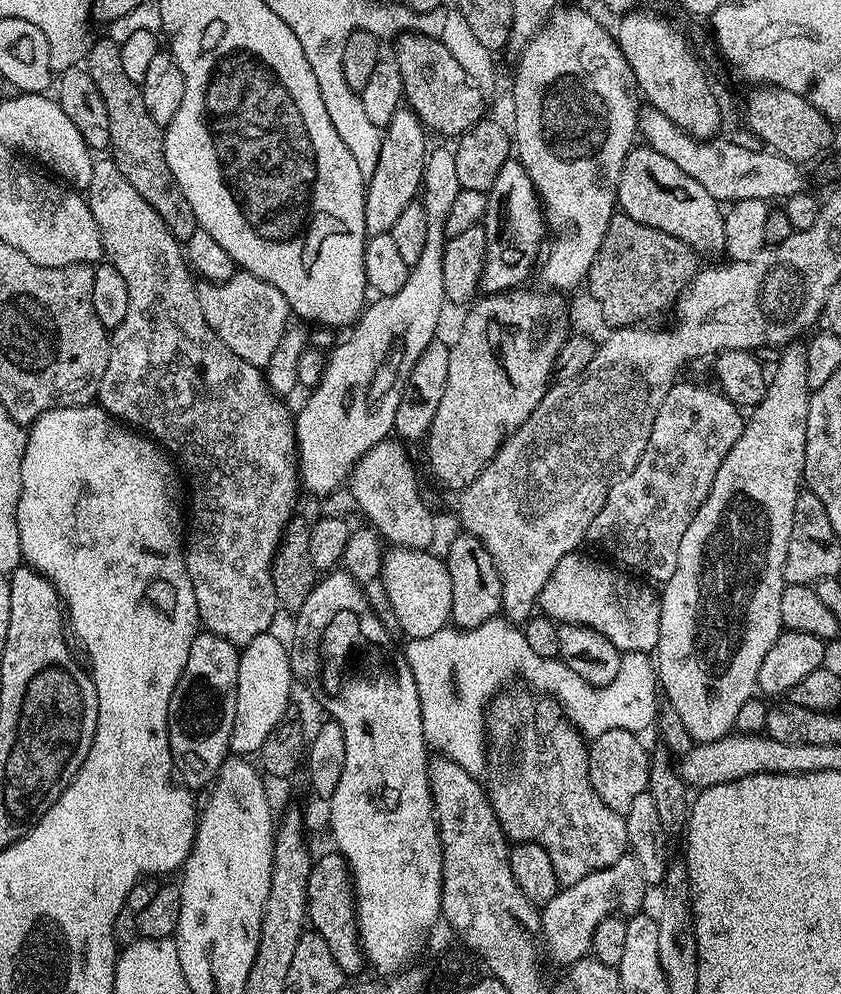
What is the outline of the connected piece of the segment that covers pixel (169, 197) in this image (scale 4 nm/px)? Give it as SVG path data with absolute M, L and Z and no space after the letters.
M109 38L93 39L87 51L86 67L90 78L94 78L94 86L98 86L98 94L102 94L102 102L106 102L106 118L110 118L110 159L116 163L118 170L122 170L126 182L130 182L130 186L134 186L134 190L138 190L138 194L154 206L170 234L174 234L176 240L186 242L198 227L194 210L190 210L190 202L186 202L174 174L170 174L170 166L166 166L164 128L150 118L143 87L130 82L126 75L119 43Z

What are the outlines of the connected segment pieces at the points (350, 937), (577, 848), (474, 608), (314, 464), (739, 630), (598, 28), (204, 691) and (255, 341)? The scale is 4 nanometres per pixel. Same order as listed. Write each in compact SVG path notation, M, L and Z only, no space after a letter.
M329 850L321 860L317 859L308 875L308 919L307 923L322 938L326 938L326 946L330 946L330 954L334 954L334 962L345 974L352 974L366 961L358 939L356 927L356 897L352 874L344 857L335 850Z
M504 690L493 696L486 713L486 768L489 773L492 771L492 777L486 780L488 799L492 801L498 822L509 841L521 844L534 842L538 846L542 846L542 850L546 850L546 854L550 854L550 862L554 862L554 874L560 879L561 885L567 886L574 882L582 882L582 878L586 878L586 874L594 874L594 870L602 870L614 862L618 862L618 858L622 858L629 851L626 822L621 813L610 810L610 806L606 806L602 802L602 798L598 798L598 794L590 782L589 745L580 729L568 719L560 701L551 695L537 694L532 690L527 690L528 692L508 691Z
M461 531L448 544L446 563L453 583L451 623L457 628L477 628L482 622L497 619L502 609L502 582L500 571L490 550L482 541L466 531Z
M451 147L436 148L428 156L428 161L422 164L422 203L426 210L426 222L428 223L428 233L426 234L426 246L422 249L422 255L419 256L418 262L411 265L408 269L408 277L406 278L406 286L402 286L402 290L398 290L398 294L393 296L386 296L383 298L376 298L376 301L369 303L364 311L360 313L355 324L351 325L348 337L337 346L331 353L326 356L326 363L324 365L324 373L320 379L320 383L315 388L307 393L308 401L301 406L300 412L295 413L294 419L296 422L296 458L298 461L298 475L303 491L306 493L313 492L316 498L323 498L329 493L337 491L341 487L340 484L349 479L352 475L352 467L362 459L369 450L374 446L378 446L378 442L389 439L394 432L394 418L398 414L398 406L402 402L402 394L408 391L408 379L414 370L414 364L418 362L418 358L422 354L422 350L426 350L426 346L430 346L432 340L437 339L438 332L436 327L440 324L440 315L446 309L446 301L444 298L444 286L442 280L442 258L444 254L444 245L446 243L445 228L447 226L447 219L450 218L450 212L454 207L454 198L458 198L460 193L460 183L458 182L458 173L456 173L454 163L454 151Z
M793 342L783 345L779 349L780 361L776 364L776 373L771 373L768 389L750 415L745 419L744 429L734 442L730 454L722 458L722 466L718 466L718 474L714 474L714 486L710 486L710 494L706 502L694 514L694 522L690 522L686 534L682 534L682 546L678 546L678 562L674 574L663 585L664 592L659 593L660 598L660 625L658 626L658 642L654 653L654 663L659 687L662 696L666 699L667 707L675 710L678 718L682 718L682 726L690 734L696 744L714 742L718 738L729 735L740 716L740 711L748 704L752 695L757 695L756 679L758 670L762 666L762 658L770 651L770 646L779 638L784 623L782 622L782 590L784 589L784 567L786 566L786 550L790 546L790 534L794 526L794 502L802 490L804 479L804 463L806 462L806 414L808 413L808 398L810 389L806 378L807 347L803 343Z
M566 8L557 11L519 53L520 62L512 80L512 112L516 115L514 152L534 182L551 235L552 232L556 235L547 245L538 276L540 272L545 289L561 294L568 294L579 284L581 287L588 279L591 263L618 208L618 182L622 178L622 166L638 140L641 109L641 105L636 104L638 92L632 71L615 35L607 32L590 13L580 8Z
M197 631L186 666L168 703L172 766L177 773L184 772L182 784L189 790L207 789L220 773L224 761L229 759L239 677L240 652L237 645L226 642L226 638L213 632Z
M238 270L220 284L197 283L196 293L202 314L206 322L210 322L214 334L218 334L218 338L238 354L238 358L250 362L255 368L267 369L274 349L278 342L282 342L282 334L290 323L288 300L282 290L254 274Z

